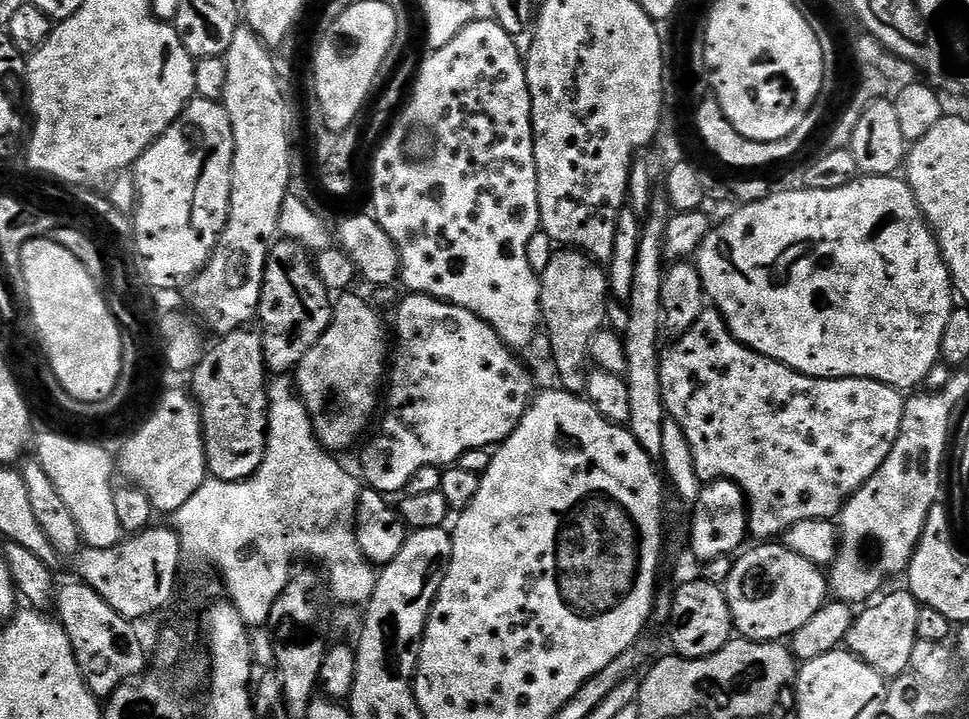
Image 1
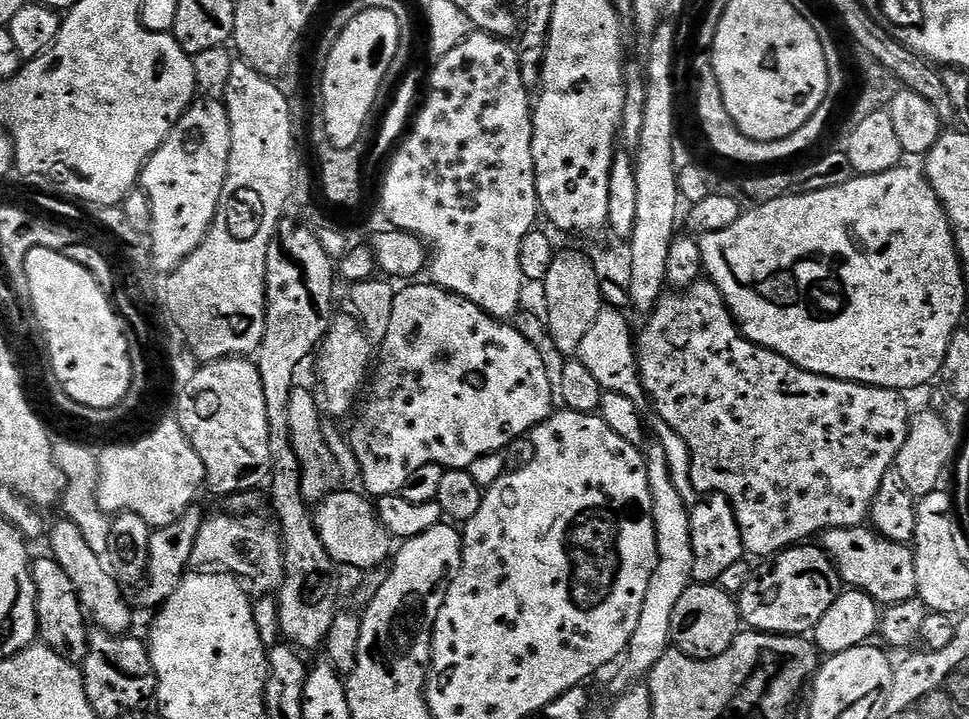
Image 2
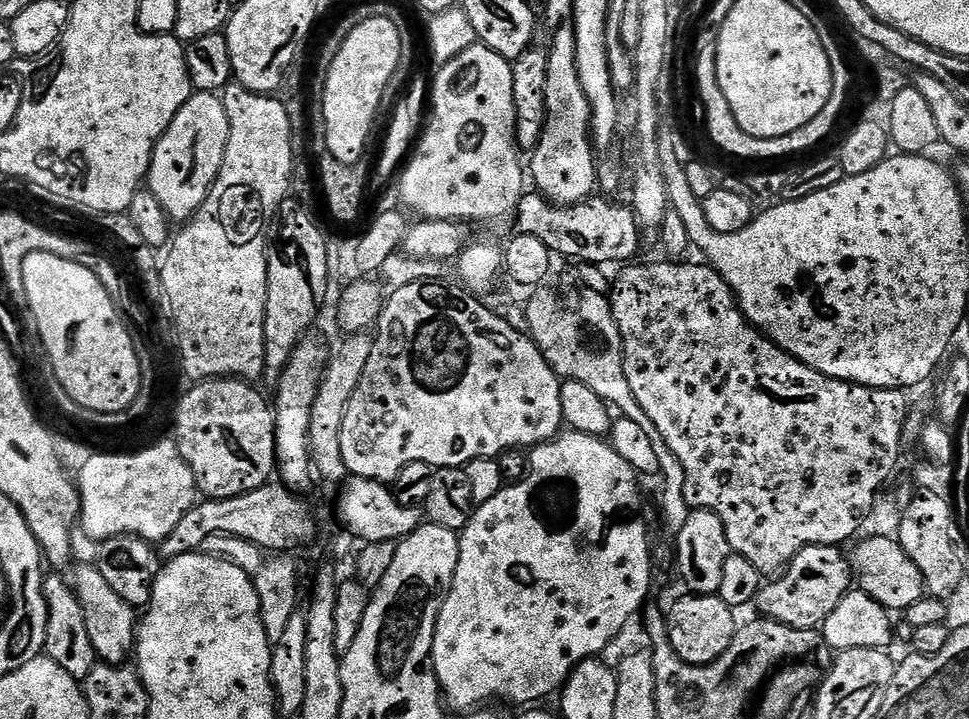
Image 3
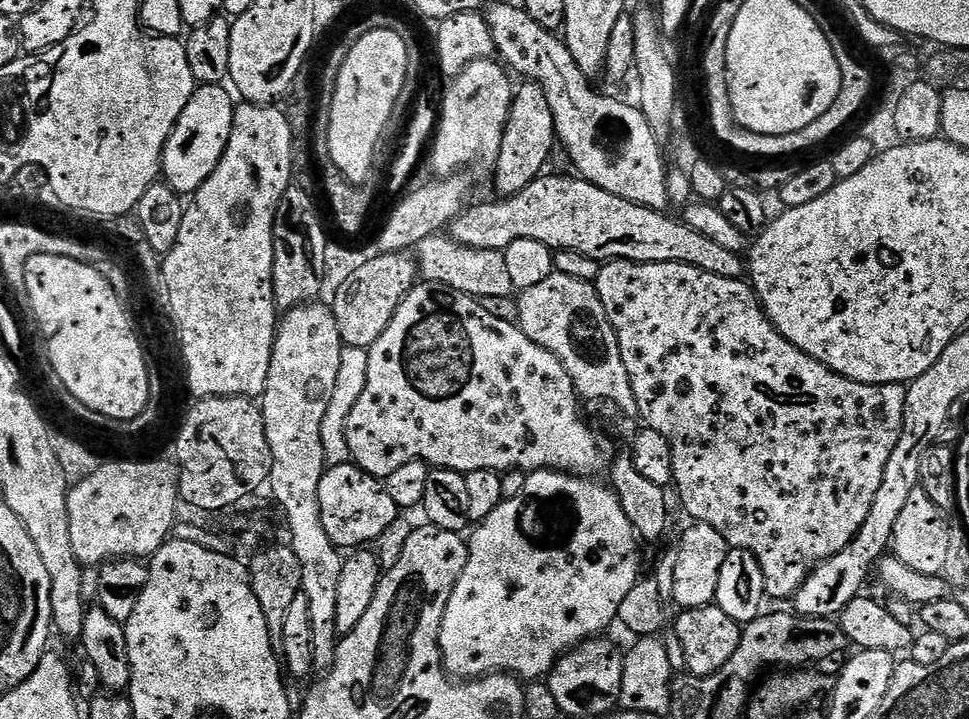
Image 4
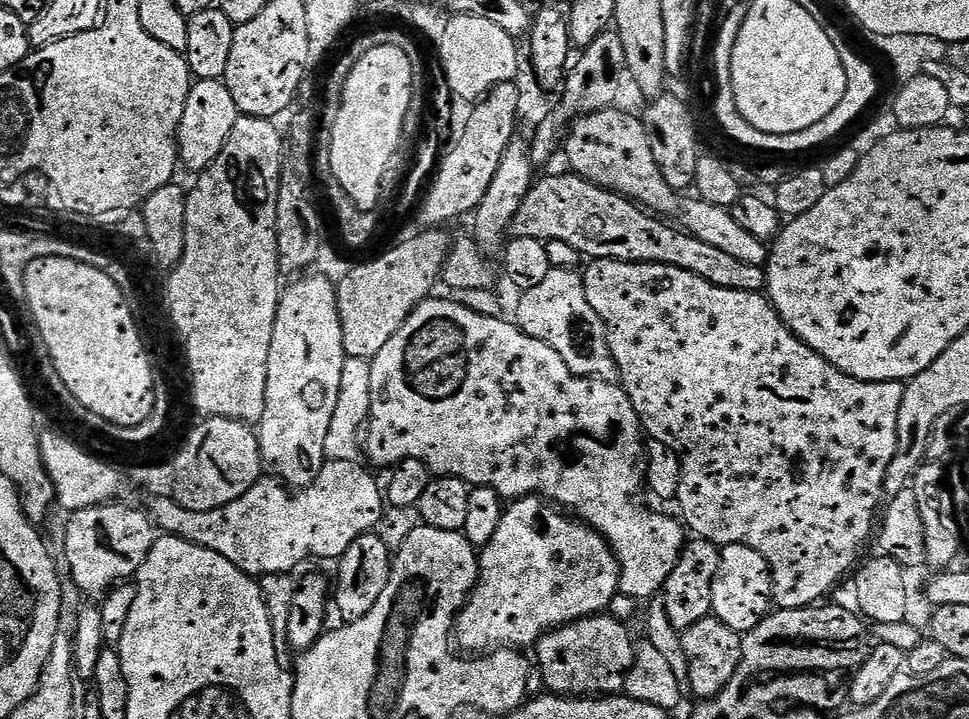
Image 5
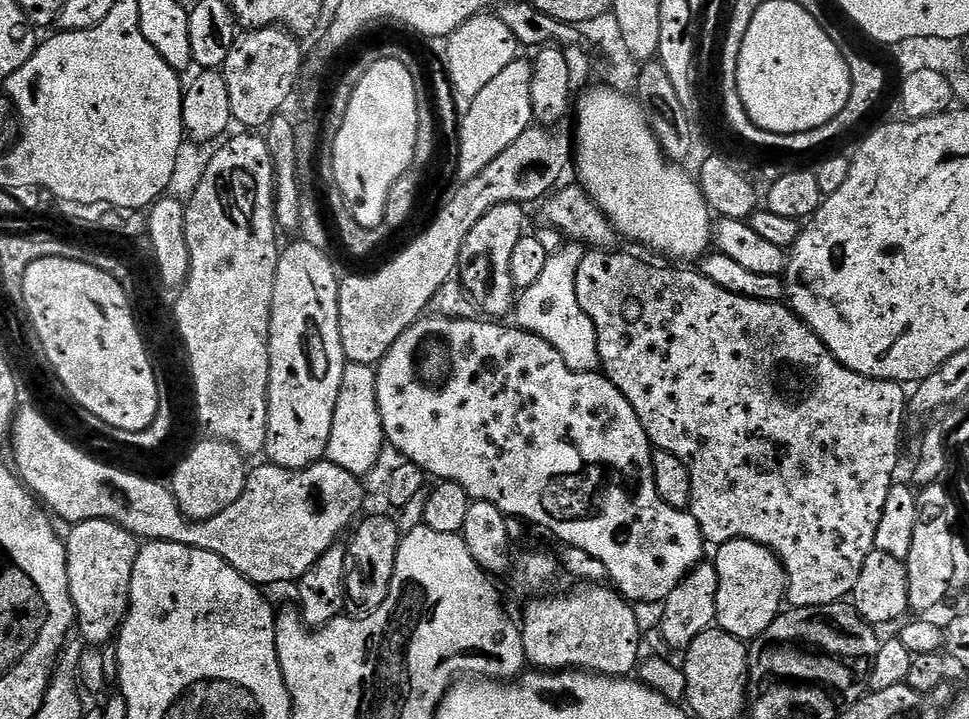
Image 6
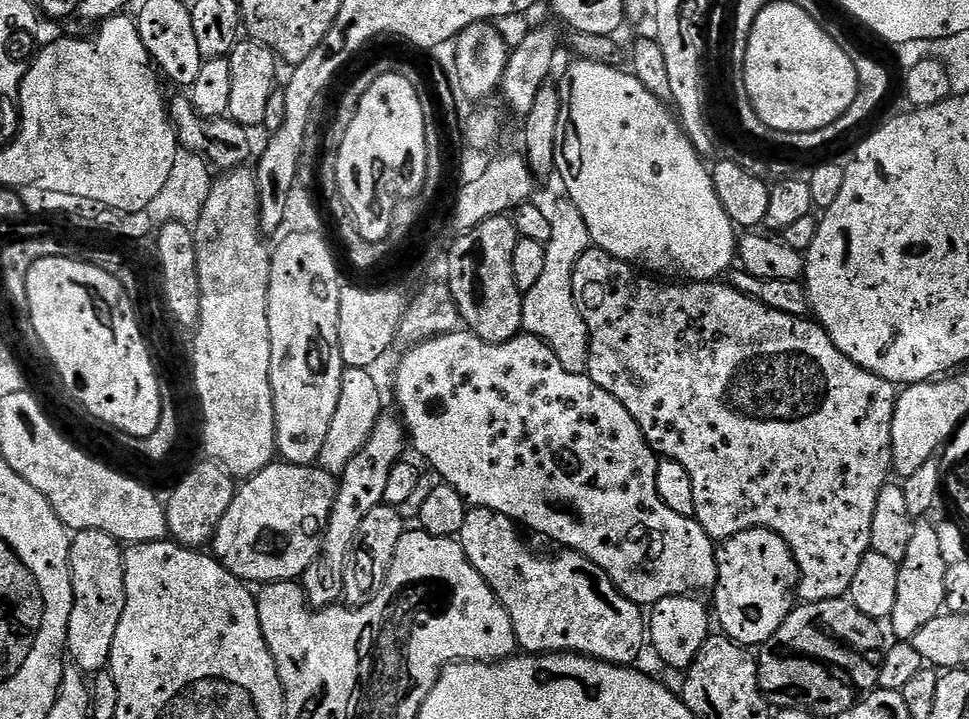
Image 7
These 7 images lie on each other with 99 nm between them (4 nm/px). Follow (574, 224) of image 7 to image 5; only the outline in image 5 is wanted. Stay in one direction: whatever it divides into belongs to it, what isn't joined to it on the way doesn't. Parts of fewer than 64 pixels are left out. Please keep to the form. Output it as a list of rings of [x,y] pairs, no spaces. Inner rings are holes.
[[[552,268],[546,279],[519,298],[514,315],[516,327],[530,334],[530,338],[538,338],[538,342],[546,342],[546,346],[558,350],[562,362],[570,366],[574,375],[611,384],[619,381],[620,371],[614,362],[614,354],[610,354],[608,331],[586,299],[584,278],[579,271]]]

